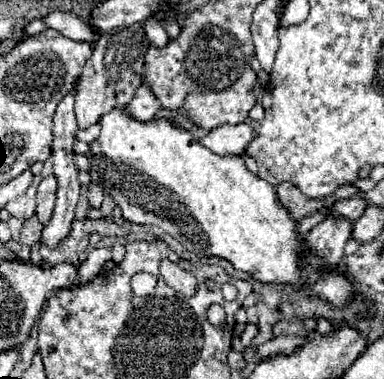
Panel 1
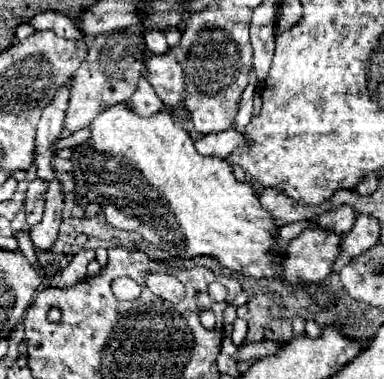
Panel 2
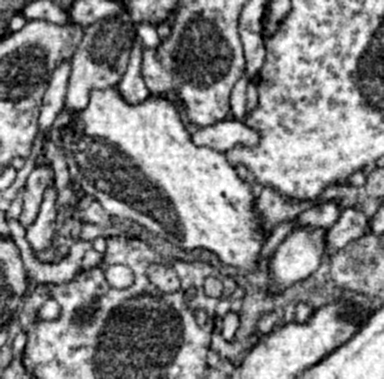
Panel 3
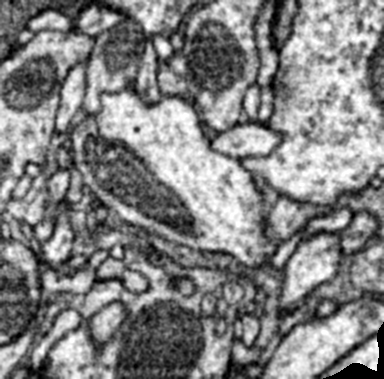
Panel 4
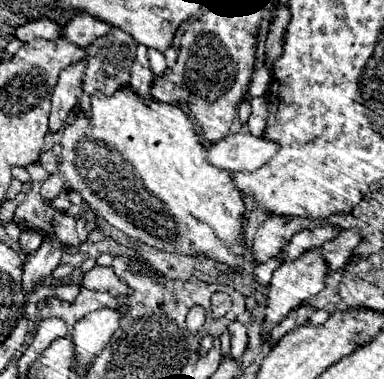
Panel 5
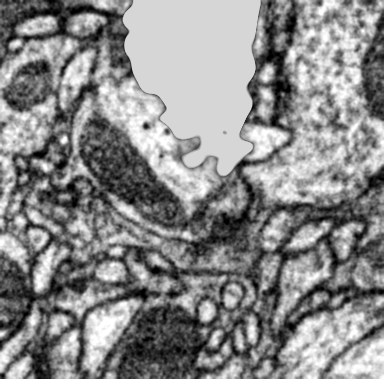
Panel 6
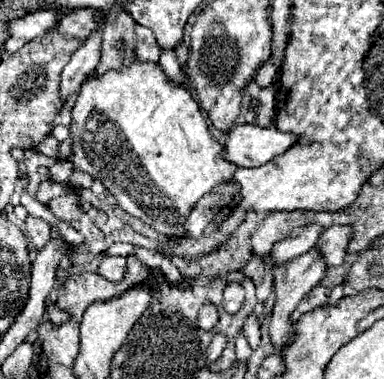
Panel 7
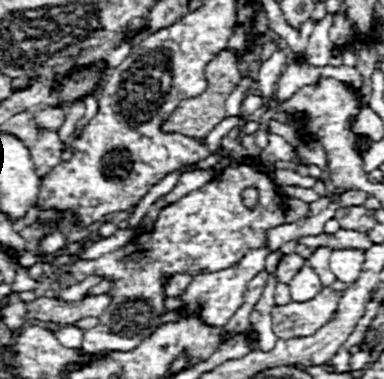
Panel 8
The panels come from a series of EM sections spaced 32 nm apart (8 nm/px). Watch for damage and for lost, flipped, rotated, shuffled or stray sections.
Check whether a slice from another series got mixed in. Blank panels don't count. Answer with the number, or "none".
8

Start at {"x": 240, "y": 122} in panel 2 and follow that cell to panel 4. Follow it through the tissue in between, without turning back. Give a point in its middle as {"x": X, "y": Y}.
{"x": 251, "y": 100}

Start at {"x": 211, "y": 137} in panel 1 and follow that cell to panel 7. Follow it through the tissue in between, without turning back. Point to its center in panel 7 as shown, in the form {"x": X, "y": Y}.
{"x": 248, "y": 146}

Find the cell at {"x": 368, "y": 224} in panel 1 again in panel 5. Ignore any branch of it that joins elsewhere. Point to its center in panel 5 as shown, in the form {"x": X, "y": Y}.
{"x": 336, "y": 252}

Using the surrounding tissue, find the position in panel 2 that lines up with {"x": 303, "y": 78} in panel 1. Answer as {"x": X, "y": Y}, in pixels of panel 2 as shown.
{"x": 296, "y": 83}

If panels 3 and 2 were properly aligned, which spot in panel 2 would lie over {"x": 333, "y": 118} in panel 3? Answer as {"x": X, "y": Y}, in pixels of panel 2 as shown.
{"x": 340, "y": 125}

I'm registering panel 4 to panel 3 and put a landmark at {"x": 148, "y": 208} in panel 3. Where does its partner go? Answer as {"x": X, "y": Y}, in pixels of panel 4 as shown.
{"x": 165, "y": 215}

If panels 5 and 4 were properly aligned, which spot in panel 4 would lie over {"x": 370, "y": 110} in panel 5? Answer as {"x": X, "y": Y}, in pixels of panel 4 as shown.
{"x": 378, "y": 96}

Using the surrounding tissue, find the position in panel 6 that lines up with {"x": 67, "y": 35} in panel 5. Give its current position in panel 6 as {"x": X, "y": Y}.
{"x": 73, "y": 28}

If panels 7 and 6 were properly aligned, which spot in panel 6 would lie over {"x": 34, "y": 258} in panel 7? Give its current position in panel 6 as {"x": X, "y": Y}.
{"x": 32, "y": 266}

